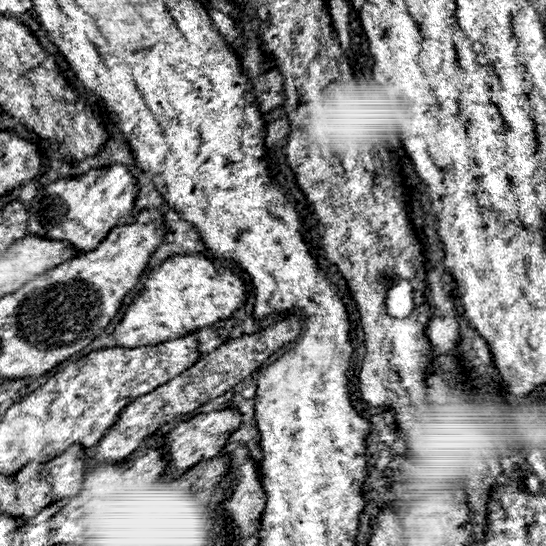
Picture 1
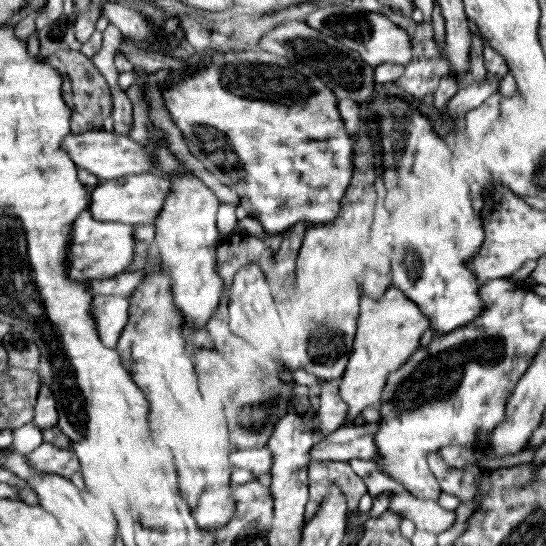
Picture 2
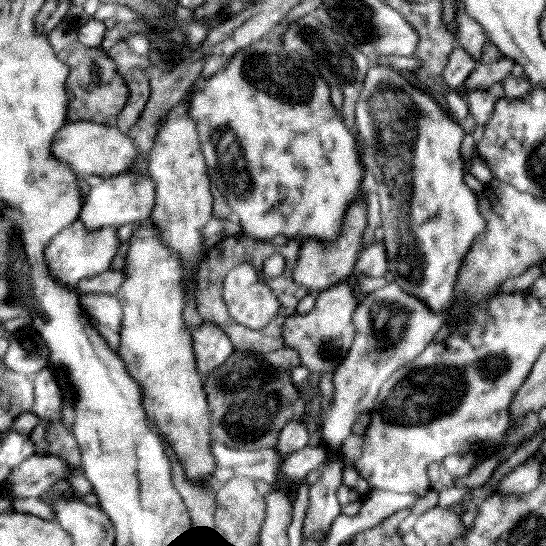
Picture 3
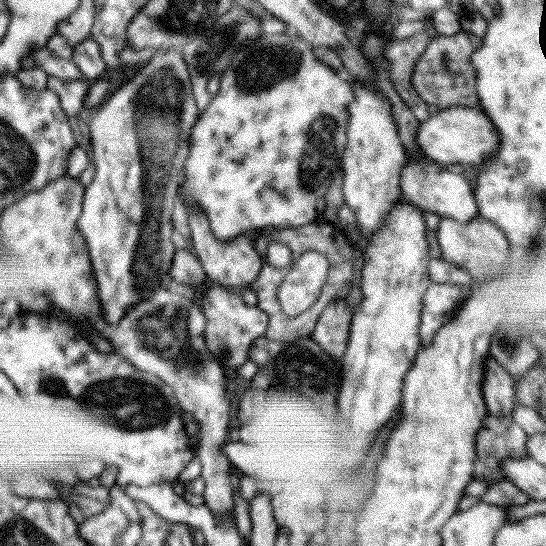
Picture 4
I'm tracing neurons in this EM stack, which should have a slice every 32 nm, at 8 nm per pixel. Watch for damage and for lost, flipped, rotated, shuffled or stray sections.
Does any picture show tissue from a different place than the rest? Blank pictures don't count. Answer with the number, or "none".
1

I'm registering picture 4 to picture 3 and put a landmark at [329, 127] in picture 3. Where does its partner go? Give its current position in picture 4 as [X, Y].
[219, 118]

